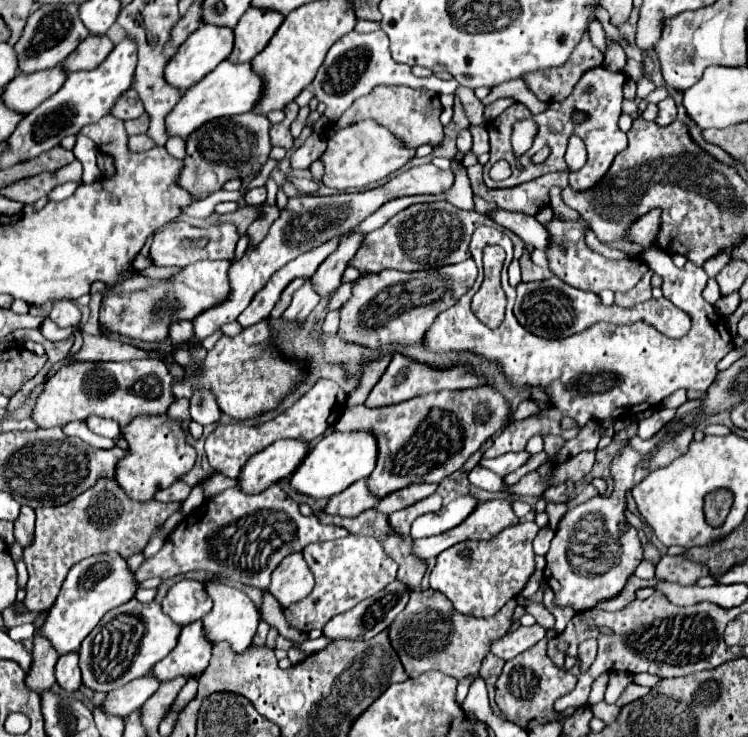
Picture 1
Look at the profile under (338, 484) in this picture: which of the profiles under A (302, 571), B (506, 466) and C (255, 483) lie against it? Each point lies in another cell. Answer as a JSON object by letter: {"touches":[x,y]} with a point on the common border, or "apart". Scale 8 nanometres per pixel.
{"A":"apart","B":"apart","C":{"touches":[299,464]}}

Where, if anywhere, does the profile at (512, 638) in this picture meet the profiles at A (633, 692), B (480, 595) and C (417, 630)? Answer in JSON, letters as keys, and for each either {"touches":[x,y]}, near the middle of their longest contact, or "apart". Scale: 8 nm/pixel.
{"A":"apart","B":"apart","C":{"touches":[496,639]}}

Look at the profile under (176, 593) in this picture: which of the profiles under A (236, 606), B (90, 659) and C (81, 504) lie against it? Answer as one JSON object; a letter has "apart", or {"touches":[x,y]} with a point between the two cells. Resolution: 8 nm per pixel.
{"A":{"touches":[211,601]},"B":{"touches":[168,616]},"C":"apart"}

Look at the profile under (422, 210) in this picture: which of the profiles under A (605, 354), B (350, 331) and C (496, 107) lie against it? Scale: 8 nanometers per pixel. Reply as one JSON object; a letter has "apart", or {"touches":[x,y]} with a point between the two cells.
{"A":{"touches":[471,236]},"B":{"touches":[401,270]},"C":"apart"}

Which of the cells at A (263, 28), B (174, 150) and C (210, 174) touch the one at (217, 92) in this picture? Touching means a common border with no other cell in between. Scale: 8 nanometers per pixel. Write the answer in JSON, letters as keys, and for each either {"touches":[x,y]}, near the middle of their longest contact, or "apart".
{"A":{"touches":[237,63]},"B":{"touches":[177,137]},"C":{"touches":[216,119]}}

